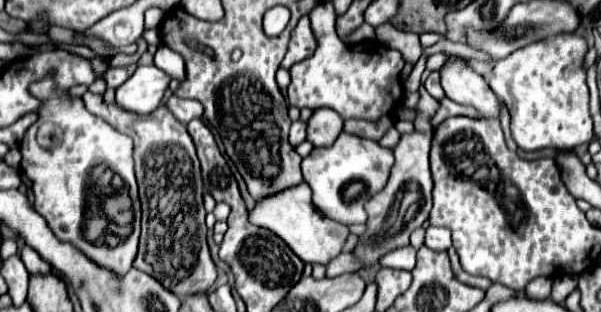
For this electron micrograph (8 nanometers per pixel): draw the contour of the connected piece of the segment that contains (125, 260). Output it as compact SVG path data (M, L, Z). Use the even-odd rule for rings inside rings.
M48 72L42 80L28 86L28 92L42 102L38 108L38 120L26 130L22 142L20 142L20 166L26 174L26 178L32 182L34 192L34 210L44 216L50 230L58 236L58 240L70 242L74 248L78 248L82 254L86 254L94 264L100 268L108 268L116 276L124 276L136 258L138 252L138 236L141 234L141 203L139 188L134 176L134 160L132 160L132 140L112 128L102 118L90 114L82 102L82 98L70 98L68 90L62 90L54 82L54 74ZM52 122L62 132L60 144L54 148L44 148L36 140L36 132L42 124ZM106 164L116 176L120 176L129 188L129 197L132 200L134 222L132 232L118 242L116 246L108 244L92 244L84 238L82 224L86 218L86 192L88 192L88 178L92 168ZM136 208L136 212L134 212Z

